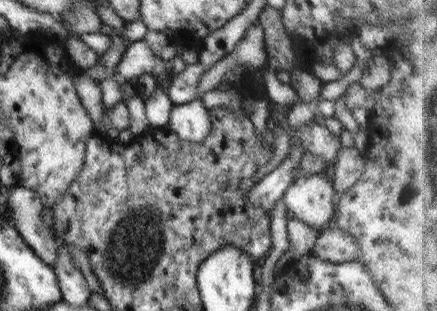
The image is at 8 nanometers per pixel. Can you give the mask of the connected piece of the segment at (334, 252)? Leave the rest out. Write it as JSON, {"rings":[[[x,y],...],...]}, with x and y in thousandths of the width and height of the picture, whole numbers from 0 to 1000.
{"rings":[[[751,736],[728,746],[728,765],[709,801],[716,826],[762,846],[812,836],[817,794],[808,788],[808,756],[799,759],[780,740]]]}

